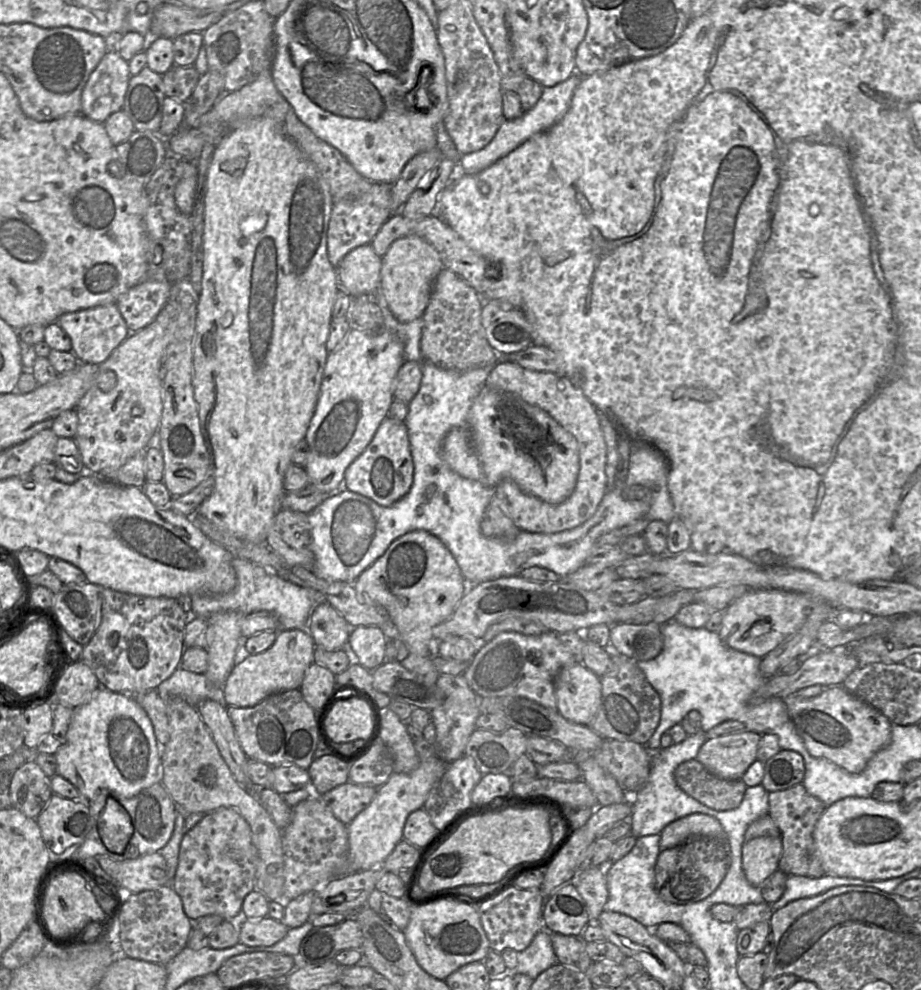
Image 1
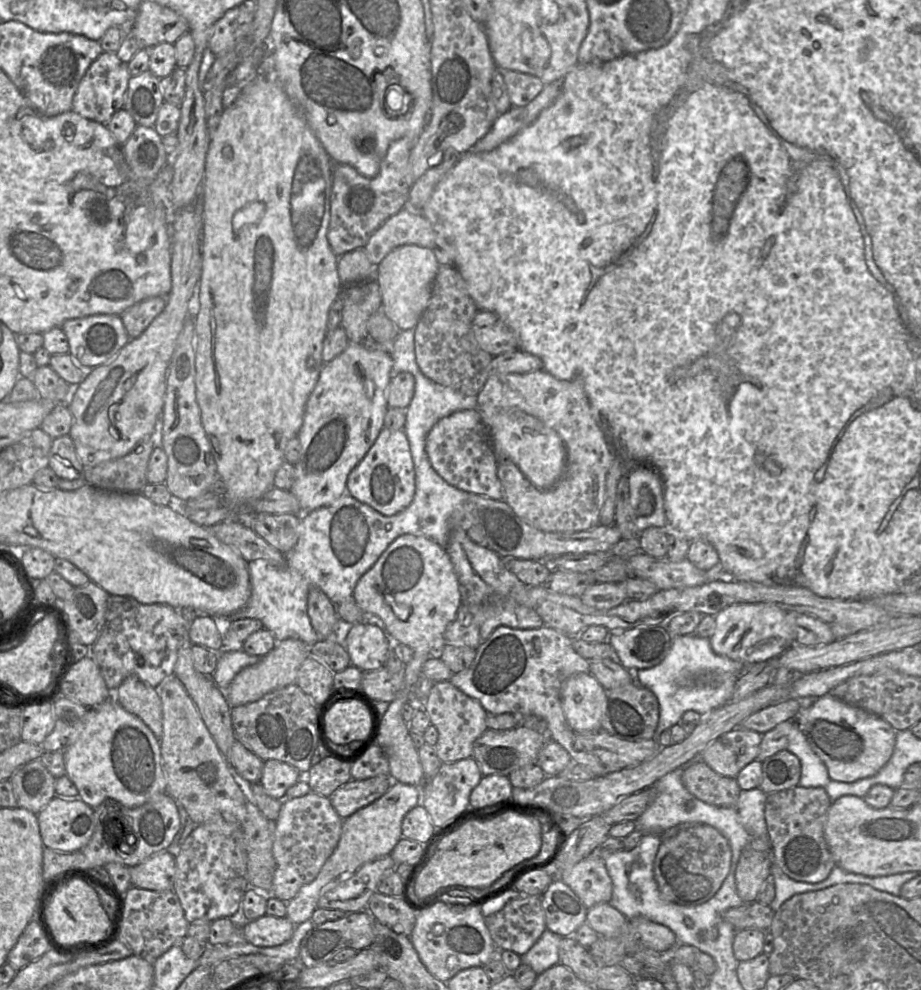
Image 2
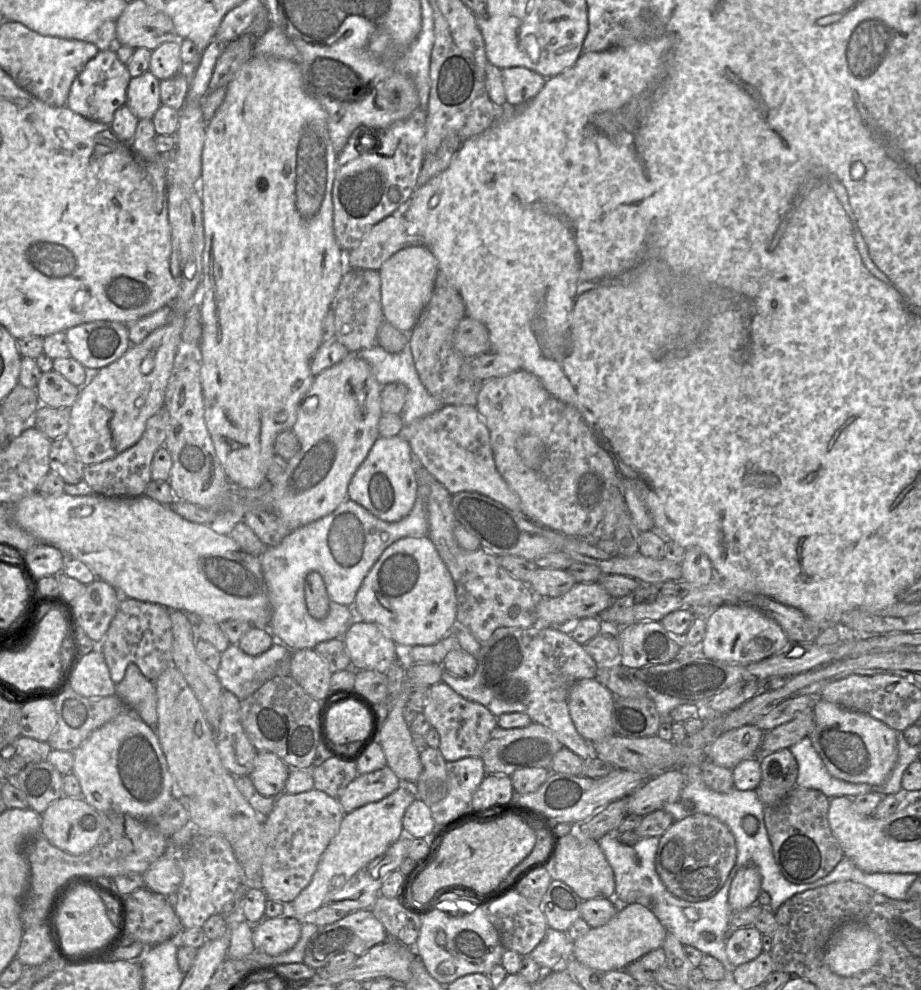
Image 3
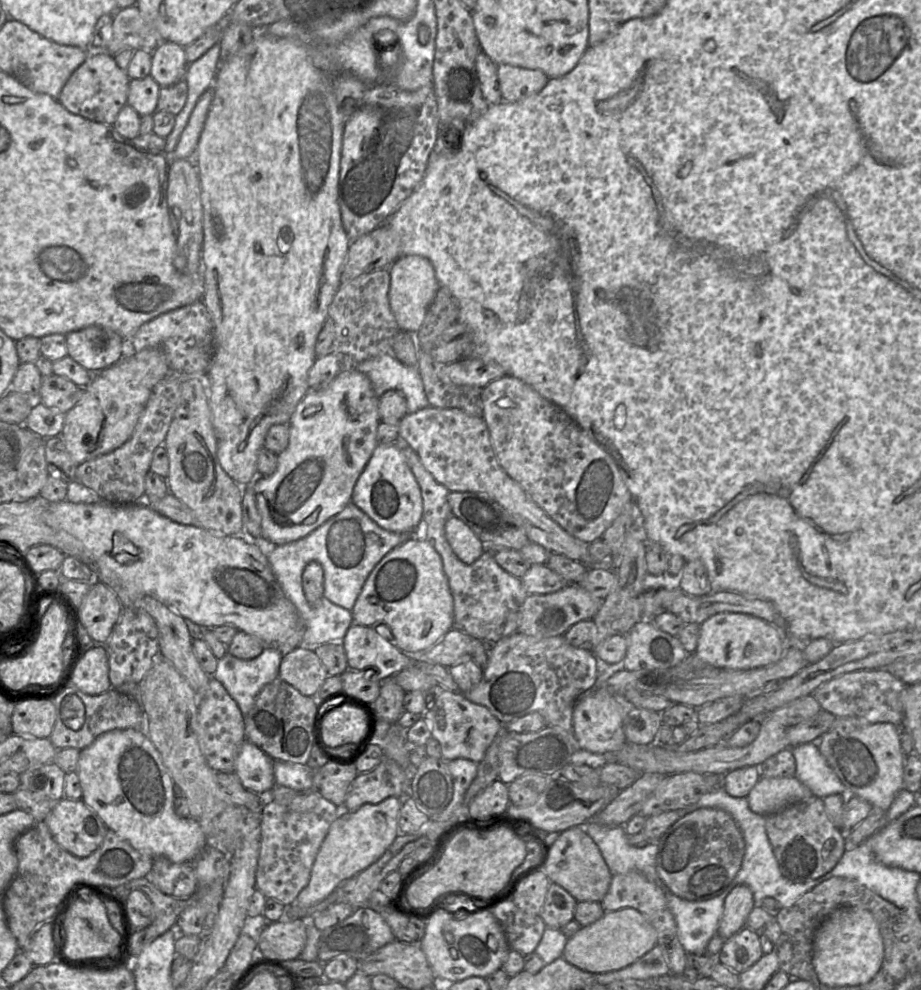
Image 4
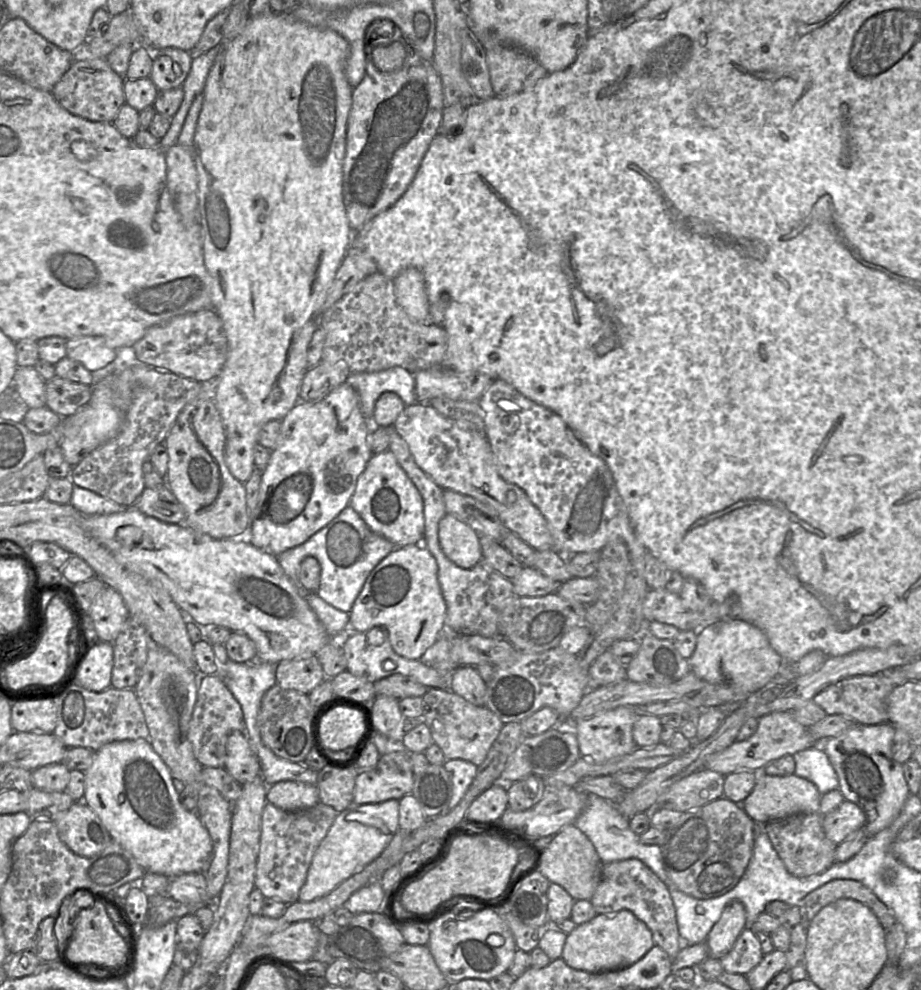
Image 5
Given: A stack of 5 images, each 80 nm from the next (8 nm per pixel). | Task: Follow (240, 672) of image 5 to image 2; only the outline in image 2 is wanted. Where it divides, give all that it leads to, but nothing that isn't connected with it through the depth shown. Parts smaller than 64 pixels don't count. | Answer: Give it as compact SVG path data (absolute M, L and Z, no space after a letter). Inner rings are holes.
M243 650L221 651L218 653L217 666L210 677L221 690L226 691L243 668L256 664L262 657L248 655Z

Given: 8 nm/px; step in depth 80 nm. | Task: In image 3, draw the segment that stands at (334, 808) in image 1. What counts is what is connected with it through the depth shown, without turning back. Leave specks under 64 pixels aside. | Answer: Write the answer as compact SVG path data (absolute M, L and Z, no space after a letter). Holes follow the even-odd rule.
M388 767L358 774L338 797L344 813L352 812L366 804L378 802L401 786L397 775Z

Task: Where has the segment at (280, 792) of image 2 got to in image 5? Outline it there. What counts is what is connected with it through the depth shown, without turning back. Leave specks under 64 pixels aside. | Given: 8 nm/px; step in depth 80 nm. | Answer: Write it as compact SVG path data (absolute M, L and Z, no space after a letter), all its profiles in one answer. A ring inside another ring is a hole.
M234 730L227 739L223 767L241 785L261 775L261 766L245 731Z

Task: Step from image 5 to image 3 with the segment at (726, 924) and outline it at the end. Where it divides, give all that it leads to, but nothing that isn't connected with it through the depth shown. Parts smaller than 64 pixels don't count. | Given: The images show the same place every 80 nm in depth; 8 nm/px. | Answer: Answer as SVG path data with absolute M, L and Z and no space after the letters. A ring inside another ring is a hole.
M754 864L740 868L730 887L728 902L733 911L747 908L755 903L761 891L761 874Z

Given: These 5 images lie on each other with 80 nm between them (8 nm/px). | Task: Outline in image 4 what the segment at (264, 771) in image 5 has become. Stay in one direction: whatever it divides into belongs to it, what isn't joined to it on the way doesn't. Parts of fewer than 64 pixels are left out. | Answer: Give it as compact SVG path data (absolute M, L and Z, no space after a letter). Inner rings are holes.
M273 760L273 774L276 786L288 787L298 793L313 789L313 771L307 765Z

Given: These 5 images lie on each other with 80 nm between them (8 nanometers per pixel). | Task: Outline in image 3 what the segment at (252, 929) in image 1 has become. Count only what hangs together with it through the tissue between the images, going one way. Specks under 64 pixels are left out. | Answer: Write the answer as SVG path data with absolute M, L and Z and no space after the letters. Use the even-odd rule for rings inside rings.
M293 916L263 918L253 929L255 949L270 956L290 951L299 941L302 923Z

